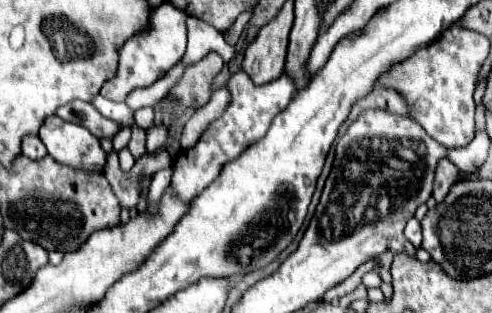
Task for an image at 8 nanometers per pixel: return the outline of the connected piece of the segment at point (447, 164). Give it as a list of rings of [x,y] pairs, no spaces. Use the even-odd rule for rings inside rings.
[[[442,160],[438,164],[438,172],[436,172],[436,180],[434,180],[434,192],[432,192],[436,202],[442,202],[444,196],[448,194],[448,190],[452,188],[452,184],[458,180],[460,180],[460,170],[450,160]]]

